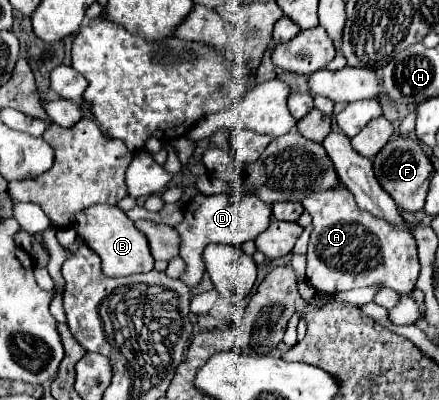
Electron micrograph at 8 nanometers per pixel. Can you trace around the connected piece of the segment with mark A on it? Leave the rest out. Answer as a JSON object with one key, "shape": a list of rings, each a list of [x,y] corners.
{"shape":[[[329,189],[329,191],[321,191],[321,193],[311,193],[301,203],[307,209],[307,213],[313,217],[313,231],[311,231],[309,249],[307,249],[307,281],[309,281],[309,285],[315,287],[317,291],[329,293],[329,295],[335,295],[339,291],[357,289],[357,287],[371,287],[371,285],[391,287],[407,297],[401,297],[397,307],[388,310],[389,319],[397,325],[415,323],[419,319],[421,311],[417,309],[409,291],[413,291],[413,287],[417,283],[421,265],[417,259],[417,245],[415,245],[413,235],[403,229],[393,229],[383,219],[377,219],[371,213],[359,209],[359,205],[355,205],[355,197],[351,197],[351,193],[347,193],[347,189]]]}

